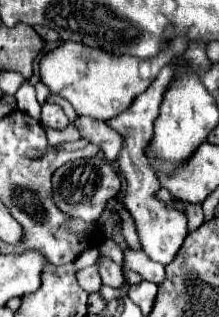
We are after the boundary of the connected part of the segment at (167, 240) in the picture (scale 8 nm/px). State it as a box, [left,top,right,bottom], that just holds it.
[106,66,188,264]

